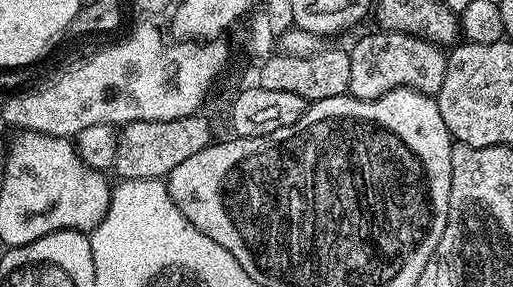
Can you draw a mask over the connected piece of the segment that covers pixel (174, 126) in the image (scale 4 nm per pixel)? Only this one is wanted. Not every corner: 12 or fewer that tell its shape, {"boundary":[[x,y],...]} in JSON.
{"boundary":[[194,113],[120,128],[114,172],[164,180],[209,146]]}

